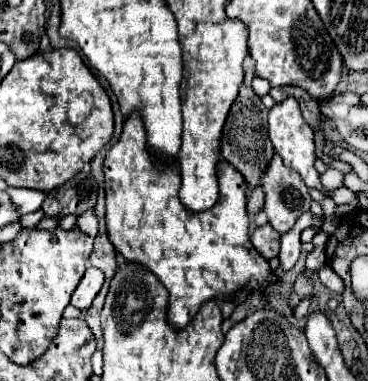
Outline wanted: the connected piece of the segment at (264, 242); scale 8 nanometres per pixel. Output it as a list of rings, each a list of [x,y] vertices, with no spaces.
[[[264,225],[264,227],[258,227],[252,237],[250,237],[254,249],[266,257],[266,259],[272,259],[278,255],[280,251],[280,233],[276,233],[276,229],[272,229],[272,225]]]

